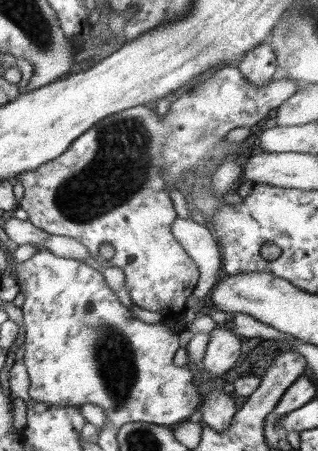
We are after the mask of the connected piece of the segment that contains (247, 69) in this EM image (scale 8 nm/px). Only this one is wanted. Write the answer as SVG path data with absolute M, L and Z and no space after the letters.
M267 41L248 52L236 67L250 84L256 87L268 86L278 67L276 53Z

